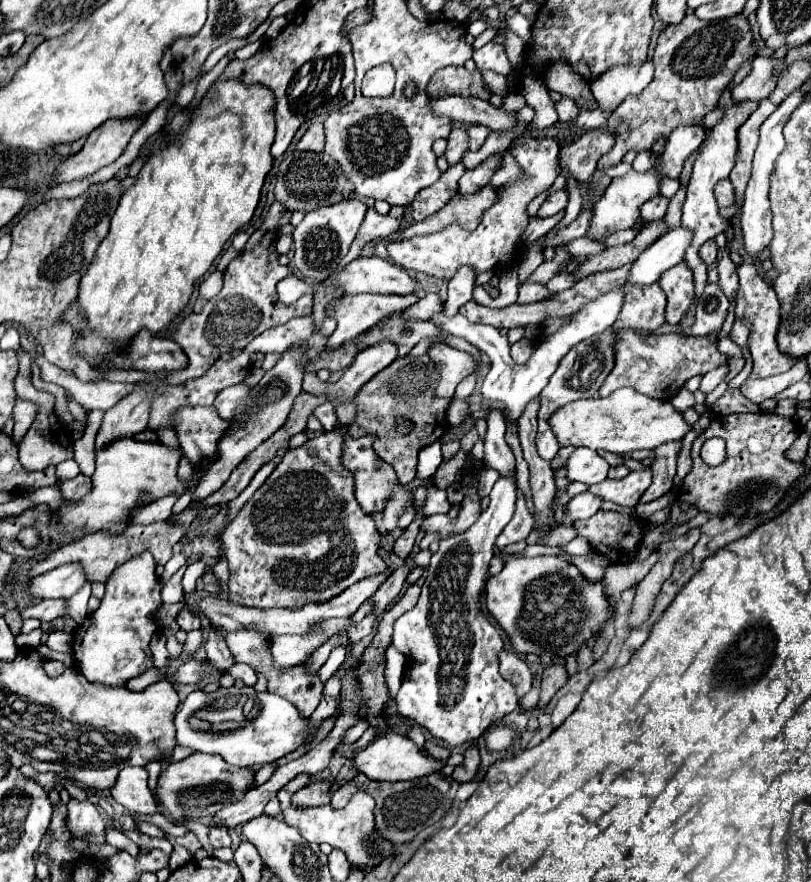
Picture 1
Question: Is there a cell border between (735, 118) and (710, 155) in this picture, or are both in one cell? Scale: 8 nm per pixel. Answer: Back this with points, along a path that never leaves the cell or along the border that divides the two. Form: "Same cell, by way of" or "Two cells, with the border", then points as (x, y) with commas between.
Same cell, by way of (731, 122)

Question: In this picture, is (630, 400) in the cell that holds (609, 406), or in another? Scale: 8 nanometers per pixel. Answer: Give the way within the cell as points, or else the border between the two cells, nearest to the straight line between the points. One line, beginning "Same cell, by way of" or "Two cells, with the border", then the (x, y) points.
Same cell, by way of (619, 406)

